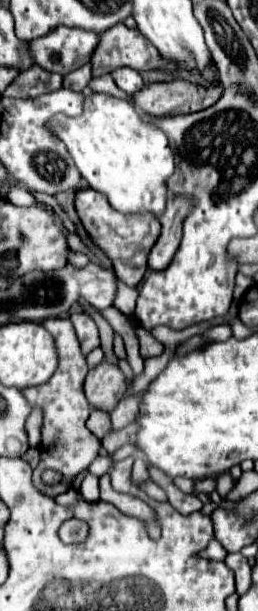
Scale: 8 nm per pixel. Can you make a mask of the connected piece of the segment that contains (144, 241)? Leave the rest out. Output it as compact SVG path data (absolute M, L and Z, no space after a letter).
M91 187L77 191L75 209L77 209L87 233L91 235L91 239L113 261L113 269L115 269L117 277L125 285L137 287L147 271L149 249L155 245L159 231L161 231L159 219L153 213L129 213L129 215L119 213L107 203L107 195L101 195L99 191L95 191Z

